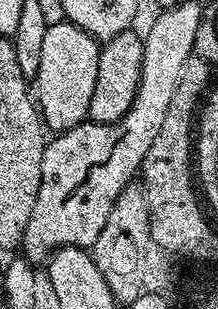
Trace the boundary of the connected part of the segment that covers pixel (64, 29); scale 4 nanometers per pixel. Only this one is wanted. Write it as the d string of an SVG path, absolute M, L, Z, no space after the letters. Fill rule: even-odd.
M51 23L44 34L44 54L40 54L40 70L36 77L36 103L42 123L57 134L83 123L90 115L92 90L96 90L99 41L75 24Z

